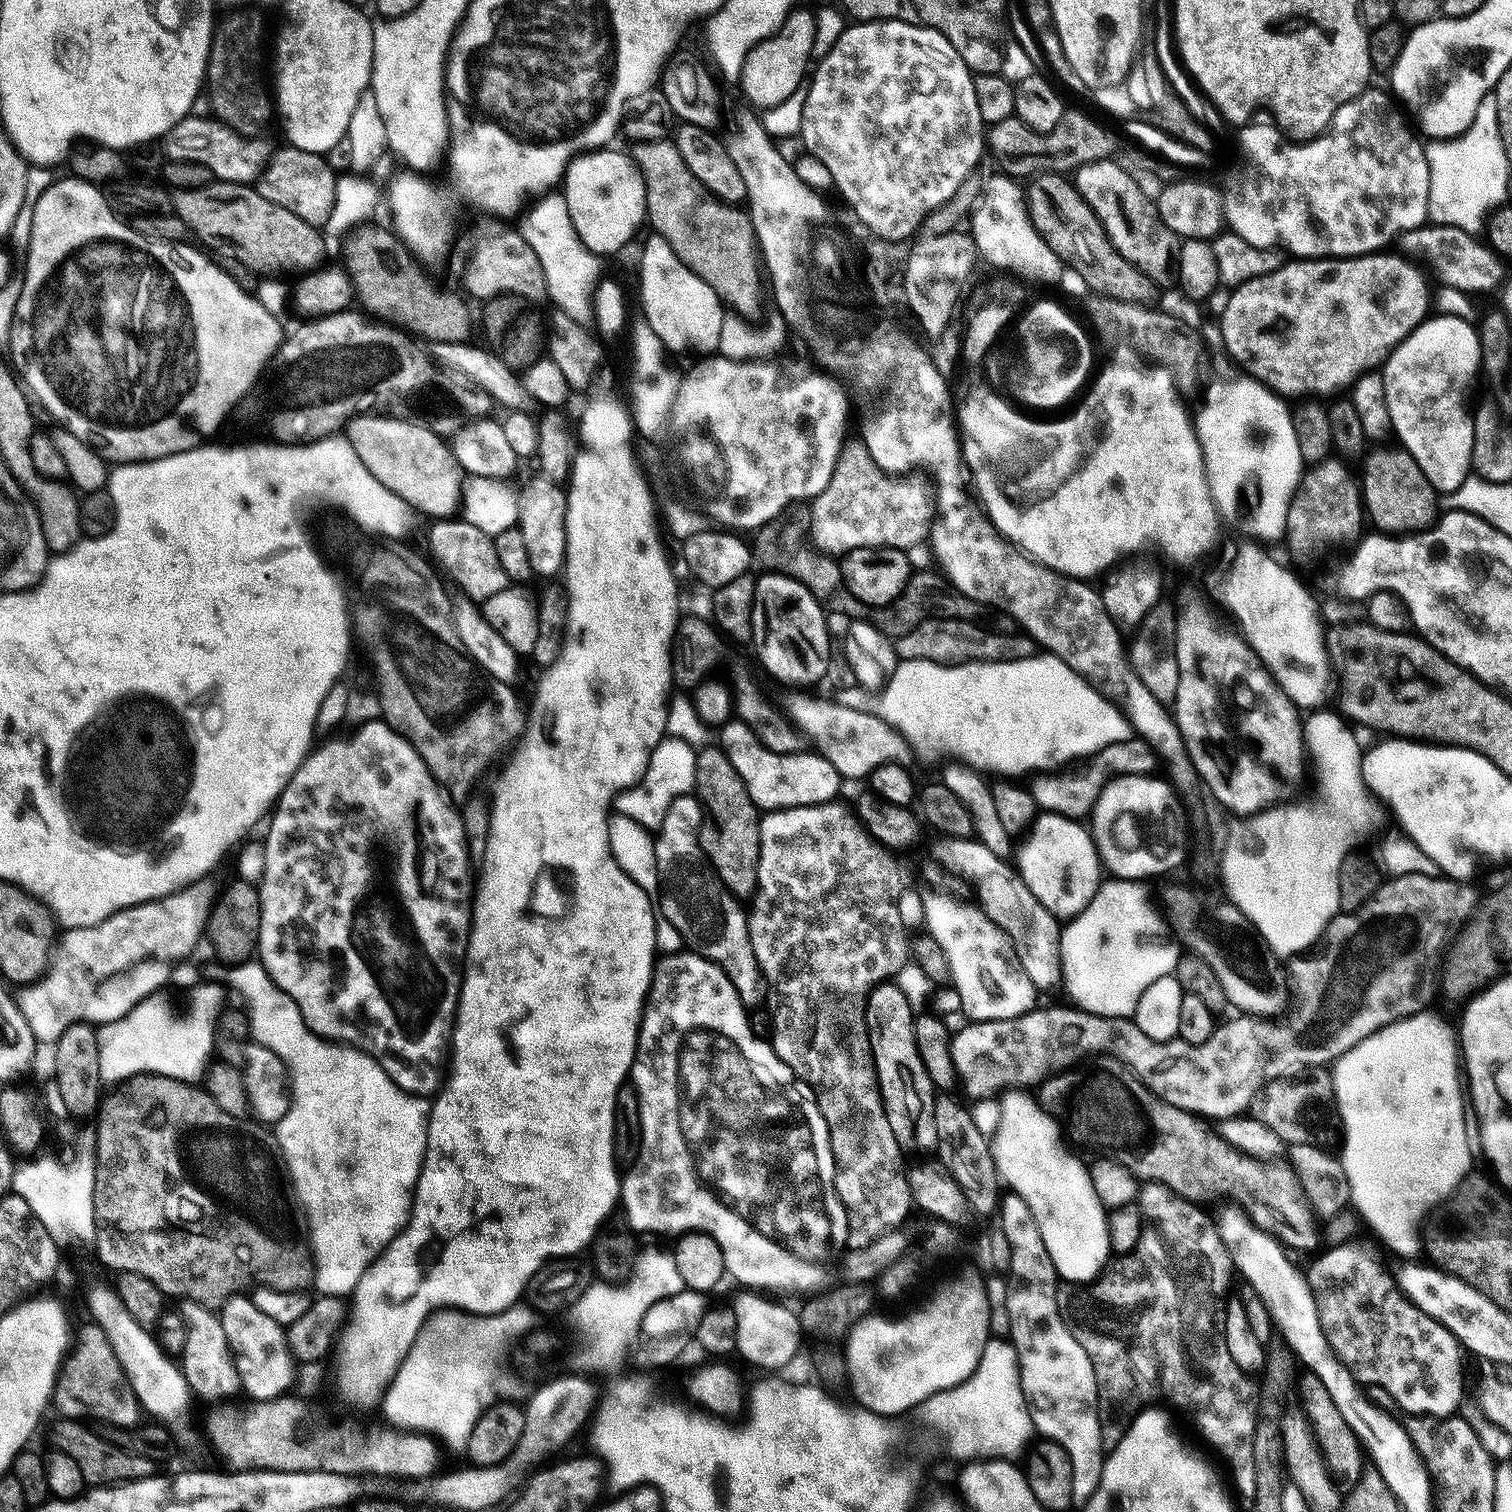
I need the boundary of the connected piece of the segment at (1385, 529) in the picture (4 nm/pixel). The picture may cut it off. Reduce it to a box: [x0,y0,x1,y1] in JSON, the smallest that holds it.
[1358,446,1438,534]

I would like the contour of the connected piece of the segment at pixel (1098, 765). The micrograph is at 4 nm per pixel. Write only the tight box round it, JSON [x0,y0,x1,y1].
[1030,738,1158,820]

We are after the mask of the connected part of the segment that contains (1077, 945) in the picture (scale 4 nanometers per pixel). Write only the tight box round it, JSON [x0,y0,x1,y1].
[1060,880,1182,1017]

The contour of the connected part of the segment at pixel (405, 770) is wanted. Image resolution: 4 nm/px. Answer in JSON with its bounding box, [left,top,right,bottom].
[258,719,474,1098]

